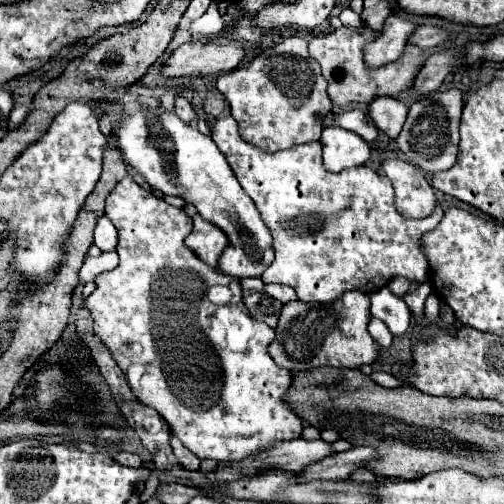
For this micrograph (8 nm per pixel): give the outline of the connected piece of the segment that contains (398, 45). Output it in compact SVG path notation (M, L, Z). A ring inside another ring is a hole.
M388 16L382 34L364 46L364 62L368 68L380 68L402 56L402 46L416 26L404 16Z

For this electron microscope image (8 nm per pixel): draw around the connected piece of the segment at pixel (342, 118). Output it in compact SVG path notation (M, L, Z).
M350 110L350 112L344 112L340 116L336 116L336 124L340 128L346 128L354 134L358 134L360 138L364 138L366 142L374 142L378 138L378 128L372 124L372 120L360 112L360 110Z

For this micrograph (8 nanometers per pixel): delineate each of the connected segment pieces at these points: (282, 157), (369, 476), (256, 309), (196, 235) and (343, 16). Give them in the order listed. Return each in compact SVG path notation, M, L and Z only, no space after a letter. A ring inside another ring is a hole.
M232 116L220 118L212 126L210 136L216 142L218 150L224 154L224 158L228 160L244 192L254 200L258 212L262 214L264 224L268 226L274 238L276 260L262 274L264 284L292 286L298 294L298 300L302 302L334 302L344 292L350 292L350 290L360 290L364 294L370 294L374 288L378 290L386 286L388 280L396 276L418 280L418 282L424 282L428 278L428 260L422 252L420 240L426 232L434 230L440 224L444 216L444 210L440 204L430 218L424 218L424 220L402 218L394 208L394 188L390 186L390 180L386 176L382 176L380 172L368 166L348 168L338 174L326 172L322 166L320 142L306 142L300 146L292 146L288 150L268 154L264 150L248 146L240 138L238 124L234 122ZM384 264L386 264L386 282L380 282Z
M358 468L358 470L354 470L354 472L350 474L350 480L364 484L364 482L376 482L376 476L374 476L368 468Z
M244 290L244 304L250 310L250 316L268 324L270 328L276 328L278 316L282 310L282 302L268 296L266 292L256 290Z
M194 214L194 230L186 238L186 246L208 266L216 268L222 250L228 246L228 238L218 226L204 220L200 214Z
M344 8L344 10L340 12L340 20L342 20L344 26L350 26L350 28L356 28L356 30L358 30L358 26L362 26L360 19L360 15L352 12L350 8Z

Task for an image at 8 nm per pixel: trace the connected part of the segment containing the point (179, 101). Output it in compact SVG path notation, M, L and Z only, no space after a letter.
M176 98L176 108L174 108L174 114L184 122L184 124L190 124L194 118L196 118L196 112L192 108L192 104L186 100L186 98Z

